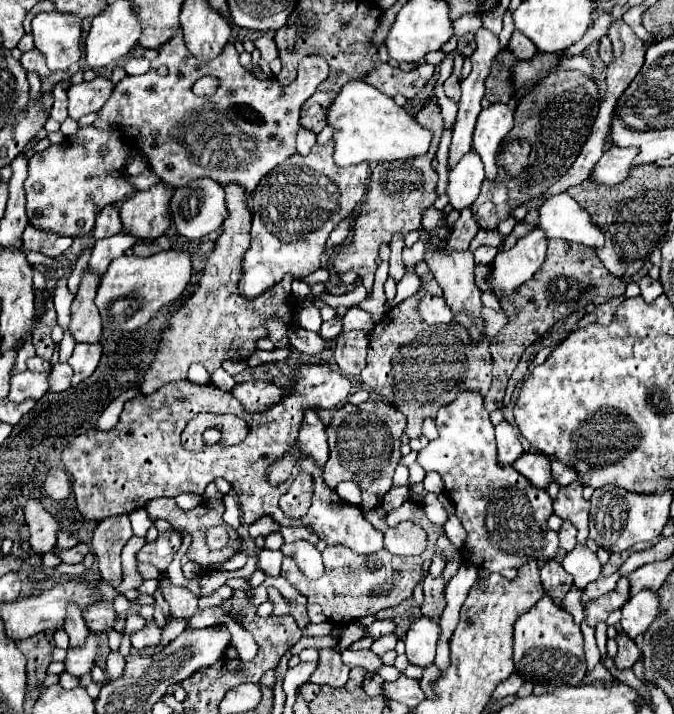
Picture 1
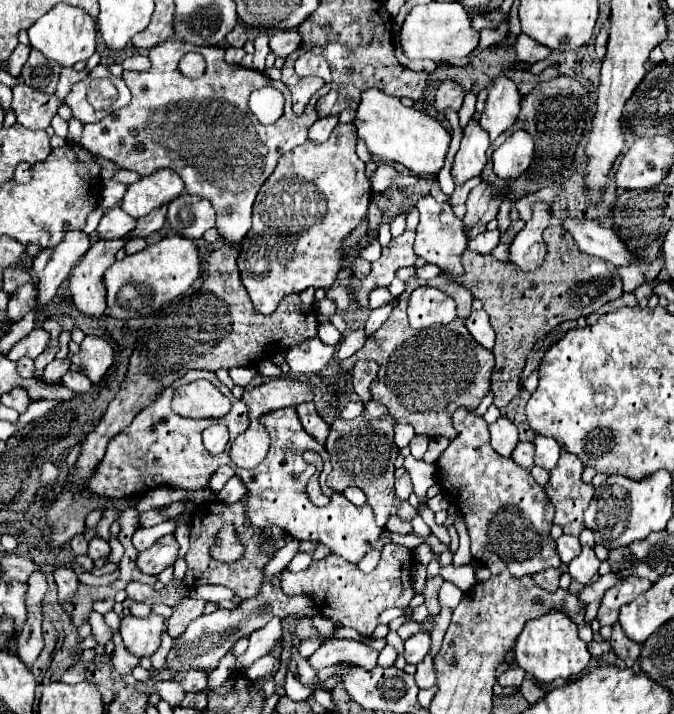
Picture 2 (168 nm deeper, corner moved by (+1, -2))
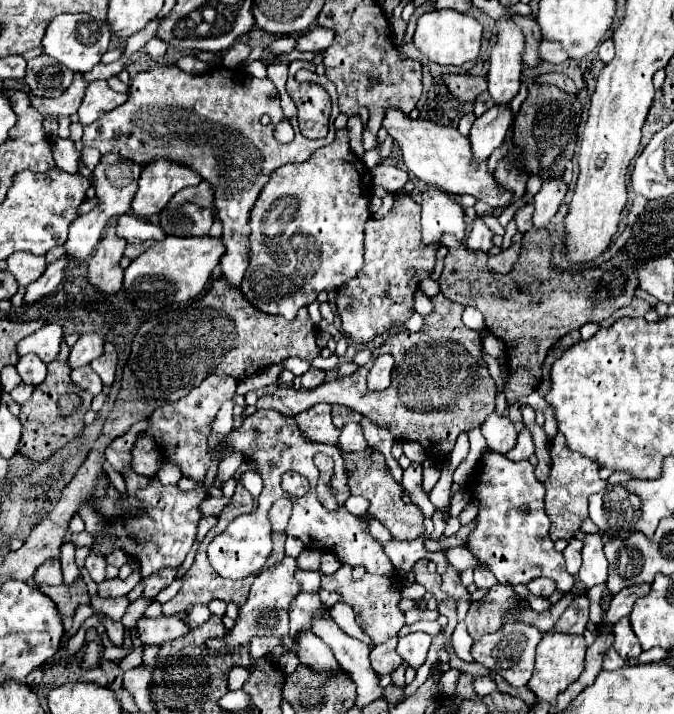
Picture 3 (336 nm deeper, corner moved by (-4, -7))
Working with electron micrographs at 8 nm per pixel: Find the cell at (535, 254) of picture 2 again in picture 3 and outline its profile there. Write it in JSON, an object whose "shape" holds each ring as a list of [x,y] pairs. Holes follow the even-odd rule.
{"shape":[[[557,177],[557,179],[545,179],[541,191],[533,197],[533,223],[537,229],[543,229],[549,225],[549,219],[557,213],[563,197],[567,193],[567,183]]]}

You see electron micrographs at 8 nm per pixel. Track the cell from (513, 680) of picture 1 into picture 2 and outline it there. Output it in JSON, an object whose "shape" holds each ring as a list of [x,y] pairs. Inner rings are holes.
{"shape":[[[512,666],[512,670],[508,670],[498,678],[500,686],[520,686],[522,680],[524,680],[524,672],[518,666]]]}

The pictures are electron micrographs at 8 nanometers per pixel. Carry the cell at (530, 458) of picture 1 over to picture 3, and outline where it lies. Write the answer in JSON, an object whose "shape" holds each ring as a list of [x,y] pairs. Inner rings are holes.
{"shape":[[[523,427],[517,435],[517,443],[515,447],[505,455],[507,459],[511,461],[523,461],[523,459],[529,459],[533,455],[533,441],[531,441],[531,433]]]}

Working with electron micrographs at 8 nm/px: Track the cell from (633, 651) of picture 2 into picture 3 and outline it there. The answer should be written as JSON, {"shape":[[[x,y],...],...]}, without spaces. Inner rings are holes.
{"shape":[[[623,617],[619,623],[613,625],[613,633],[615,633],[615,651],[623,657],[623,659],[637,659],[641,655],[641,645],[637,641],[637,635],[631,629],[629,617]]]}

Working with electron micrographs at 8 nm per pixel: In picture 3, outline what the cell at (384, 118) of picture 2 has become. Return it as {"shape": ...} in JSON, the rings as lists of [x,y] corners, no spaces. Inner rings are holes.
{"shape":[[[387,109],[383,127],[389,135],[401,145],[407,171],[427,185],[439,187],[449,195],[471,195],[477,201],[485,201],[489,207],[505,207],[511,201],[511,191],[499,187],[493,173],[489,173],[487,161],[473,165],[473,153],[469,137],[463,137],[455,127],[437,125],[433,121],[413,121],[407,115],[401,115],[397,109]]]}

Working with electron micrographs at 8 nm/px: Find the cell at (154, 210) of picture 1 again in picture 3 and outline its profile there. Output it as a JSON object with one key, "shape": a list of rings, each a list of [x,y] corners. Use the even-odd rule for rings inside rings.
{"shape":[[[157,157],[143,167],[131,209],[137,217],[149,219],[151,215],[157,215],[177,191],[189,185],[199,185],[201,181],[199,173],[191,167],[173,163],[167,157]]]}

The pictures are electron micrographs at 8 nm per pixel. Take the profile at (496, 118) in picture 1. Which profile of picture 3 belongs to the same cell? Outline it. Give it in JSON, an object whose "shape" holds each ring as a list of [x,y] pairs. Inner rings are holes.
{"shape":[[[509,17],[495,21],[497,43],[489,55],[489,93],[495,103],[509,103],[521,87],[521,69],[523,69],[523,47],[525,37],[519,31],[517,23]]]}

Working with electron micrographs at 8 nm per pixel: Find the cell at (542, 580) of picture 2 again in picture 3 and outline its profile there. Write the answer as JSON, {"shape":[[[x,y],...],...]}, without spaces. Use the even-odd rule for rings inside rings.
{"shape":[[[533,579],[533,581],[527,583],[527,589],[529,589],[533,595],[549,597],[549,595],[555,591],[555,585],[551,583],[551,579]]]}

